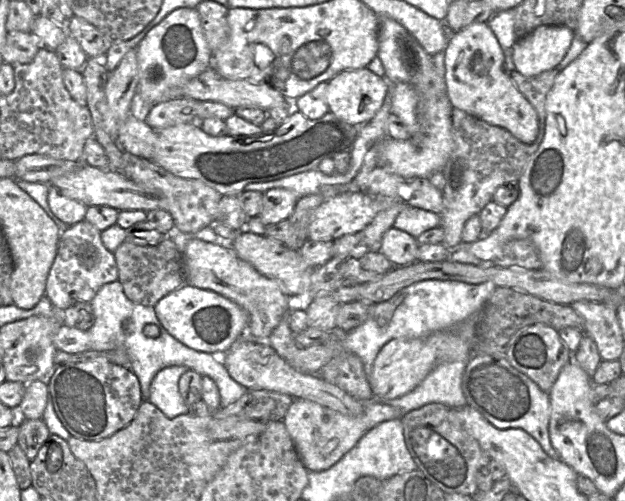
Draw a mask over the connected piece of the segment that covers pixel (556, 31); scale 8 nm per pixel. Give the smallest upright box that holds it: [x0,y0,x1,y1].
[512,25,575,76]

